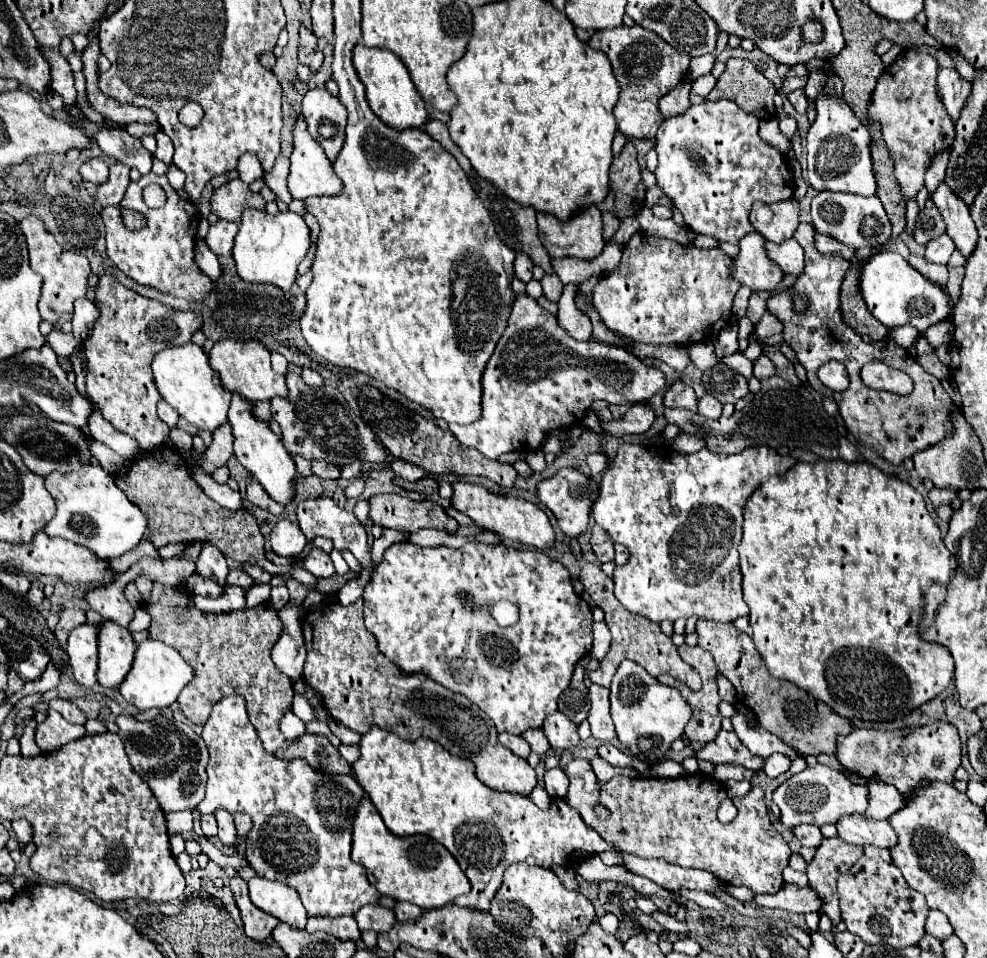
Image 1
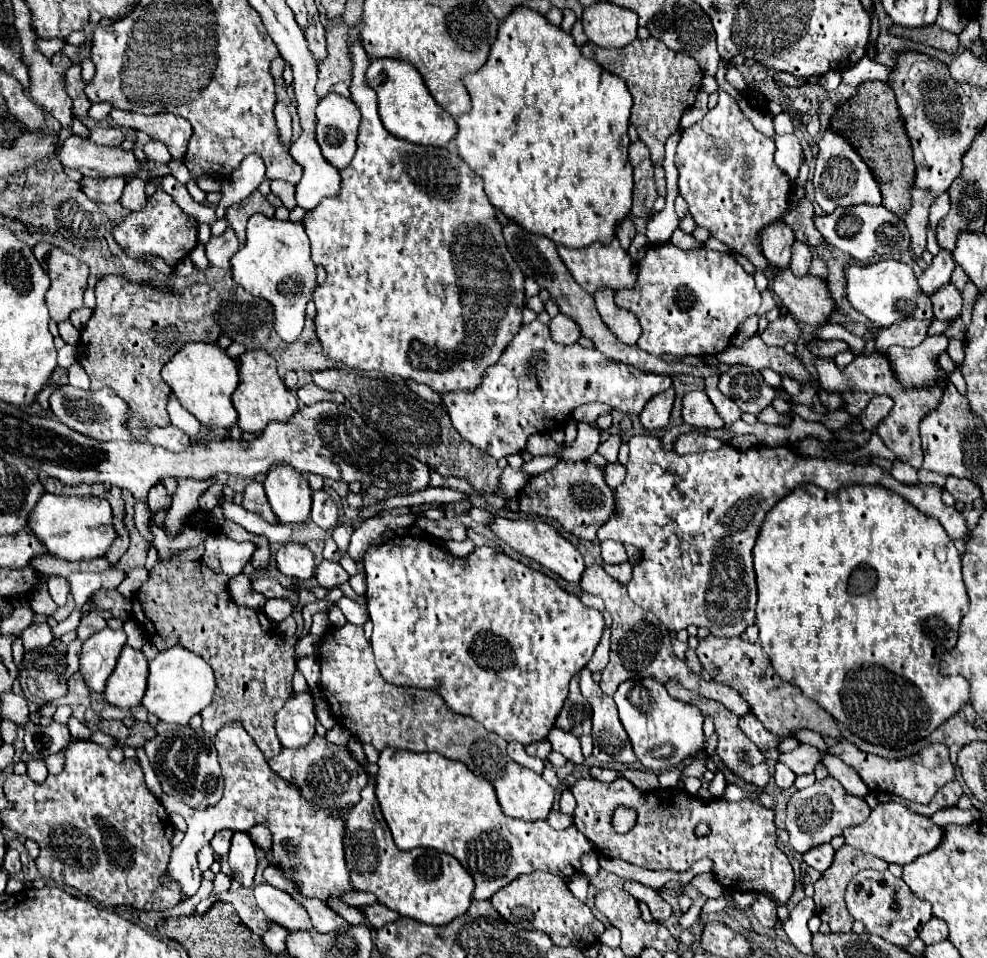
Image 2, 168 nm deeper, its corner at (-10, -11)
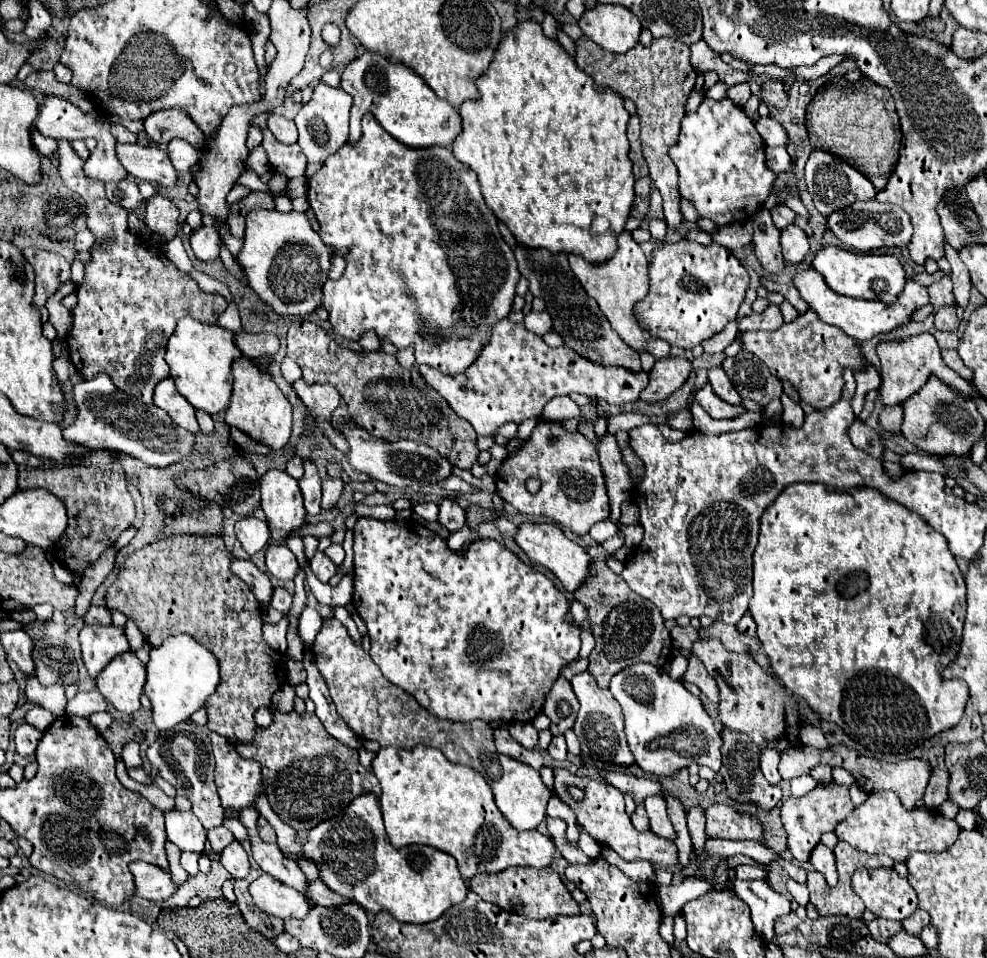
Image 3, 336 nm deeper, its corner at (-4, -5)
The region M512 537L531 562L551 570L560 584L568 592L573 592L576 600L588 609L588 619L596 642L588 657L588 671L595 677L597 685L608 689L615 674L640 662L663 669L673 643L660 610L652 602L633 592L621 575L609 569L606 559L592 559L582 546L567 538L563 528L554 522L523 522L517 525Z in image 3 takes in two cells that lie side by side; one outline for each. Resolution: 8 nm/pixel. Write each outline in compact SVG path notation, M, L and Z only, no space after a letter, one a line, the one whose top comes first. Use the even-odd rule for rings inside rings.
M523 522L517 525L517 530L512 537L531 562L551 570L568 592L574 593L589 576L592 557L573 539L567 538L560 525L554 522L551 524Z
M599 557L591 559L589 576L575 590L574 596L588 609L596 642L588 657L588 671L595 677L597 685L608 689L611 678L633 664L643 662L663 669L673 643L660 610L633 592L623 577L611 571L605 561Z

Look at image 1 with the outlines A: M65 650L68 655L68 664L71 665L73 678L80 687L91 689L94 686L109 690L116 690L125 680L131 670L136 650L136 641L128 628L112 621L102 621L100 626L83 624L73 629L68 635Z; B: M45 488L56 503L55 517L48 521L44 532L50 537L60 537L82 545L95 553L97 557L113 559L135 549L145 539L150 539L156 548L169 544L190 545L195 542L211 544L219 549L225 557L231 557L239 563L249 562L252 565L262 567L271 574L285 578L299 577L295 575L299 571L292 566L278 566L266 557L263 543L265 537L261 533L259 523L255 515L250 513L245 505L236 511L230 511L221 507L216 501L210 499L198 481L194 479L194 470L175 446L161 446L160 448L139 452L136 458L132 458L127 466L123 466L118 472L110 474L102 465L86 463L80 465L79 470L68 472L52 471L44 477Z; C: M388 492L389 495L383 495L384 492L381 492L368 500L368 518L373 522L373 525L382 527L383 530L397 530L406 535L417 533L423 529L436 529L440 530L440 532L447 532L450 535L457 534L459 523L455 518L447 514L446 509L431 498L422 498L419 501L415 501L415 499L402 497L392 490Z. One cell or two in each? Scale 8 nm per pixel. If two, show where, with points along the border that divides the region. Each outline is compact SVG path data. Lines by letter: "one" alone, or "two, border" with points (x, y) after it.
A: two, border (99, 626), (96, 640), (97, 668), (95, 677), (97, 684)
B: two, border (113, 475), (114, 482), (141, 507), (141, 510), (149, 519), (148, 533), (150, 538)
C: one

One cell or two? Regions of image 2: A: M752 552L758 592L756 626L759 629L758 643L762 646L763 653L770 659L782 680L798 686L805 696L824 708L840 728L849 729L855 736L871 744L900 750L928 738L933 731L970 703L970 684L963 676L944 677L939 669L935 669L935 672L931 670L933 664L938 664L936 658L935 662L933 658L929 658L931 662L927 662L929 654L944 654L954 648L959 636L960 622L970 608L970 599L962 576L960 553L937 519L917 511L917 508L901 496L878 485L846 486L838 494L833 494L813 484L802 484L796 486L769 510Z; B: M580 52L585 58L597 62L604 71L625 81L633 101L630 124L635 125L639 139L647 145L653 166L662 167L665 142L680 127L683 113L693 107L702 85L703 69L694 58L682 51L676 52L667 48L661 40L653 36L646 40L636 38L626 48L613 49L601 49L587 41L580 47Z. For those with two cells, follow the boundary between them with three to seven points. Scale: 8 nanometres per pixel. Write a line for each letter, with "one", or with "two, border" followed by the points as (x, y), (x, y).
A: one
B: one

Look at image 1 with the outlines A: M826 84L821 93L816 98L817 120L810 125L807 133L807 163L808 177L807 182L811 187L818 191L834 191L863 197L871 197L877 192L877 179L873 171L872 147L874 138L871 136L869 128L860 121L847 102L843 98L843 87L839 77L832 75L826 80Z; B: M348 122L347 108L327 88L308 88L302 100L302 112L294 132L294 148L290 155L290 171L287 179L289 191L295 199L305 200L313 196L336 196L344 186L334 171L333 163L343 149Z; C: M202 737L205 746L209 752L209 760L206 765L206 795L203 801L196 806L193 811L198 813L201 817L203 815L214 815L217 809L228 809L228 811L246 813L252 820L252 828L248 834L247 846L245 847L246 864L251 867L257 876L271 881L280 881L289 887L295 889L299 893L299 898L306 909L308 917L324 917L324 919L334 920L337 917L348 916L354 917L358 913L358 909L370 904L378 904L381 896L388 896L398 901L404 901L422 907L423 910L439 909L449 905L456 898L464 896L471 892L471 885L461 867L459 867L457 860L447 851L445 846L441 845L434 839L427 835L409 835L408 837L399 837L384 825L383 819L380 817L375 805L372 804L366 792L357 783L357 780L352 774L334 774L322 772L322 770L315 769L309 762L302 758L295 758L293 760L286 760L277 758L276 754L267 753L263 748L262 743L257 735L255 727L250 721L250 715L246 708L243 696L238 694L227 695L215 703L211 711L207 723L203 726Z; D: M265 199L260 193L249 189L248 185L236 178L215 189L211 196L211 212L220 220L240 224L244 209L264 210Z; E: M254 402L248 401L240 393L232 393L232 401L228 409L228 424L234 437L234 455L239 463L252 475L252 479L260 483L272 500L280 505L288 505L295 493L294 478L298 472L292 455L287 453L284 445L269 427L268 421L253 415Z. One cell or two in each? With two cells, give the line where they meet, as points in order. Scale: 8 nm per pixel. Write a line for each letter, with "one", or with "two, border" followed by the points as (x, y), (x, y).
A: one
B: two, border (301, 115), (306, 131), (323, 150), (326, 158), (332, 164)
C: two, border (366, 796), (358, 804), (354, 815), (350, 857), (364, 868), (367, 879), (382, 895)
D: one
E: one

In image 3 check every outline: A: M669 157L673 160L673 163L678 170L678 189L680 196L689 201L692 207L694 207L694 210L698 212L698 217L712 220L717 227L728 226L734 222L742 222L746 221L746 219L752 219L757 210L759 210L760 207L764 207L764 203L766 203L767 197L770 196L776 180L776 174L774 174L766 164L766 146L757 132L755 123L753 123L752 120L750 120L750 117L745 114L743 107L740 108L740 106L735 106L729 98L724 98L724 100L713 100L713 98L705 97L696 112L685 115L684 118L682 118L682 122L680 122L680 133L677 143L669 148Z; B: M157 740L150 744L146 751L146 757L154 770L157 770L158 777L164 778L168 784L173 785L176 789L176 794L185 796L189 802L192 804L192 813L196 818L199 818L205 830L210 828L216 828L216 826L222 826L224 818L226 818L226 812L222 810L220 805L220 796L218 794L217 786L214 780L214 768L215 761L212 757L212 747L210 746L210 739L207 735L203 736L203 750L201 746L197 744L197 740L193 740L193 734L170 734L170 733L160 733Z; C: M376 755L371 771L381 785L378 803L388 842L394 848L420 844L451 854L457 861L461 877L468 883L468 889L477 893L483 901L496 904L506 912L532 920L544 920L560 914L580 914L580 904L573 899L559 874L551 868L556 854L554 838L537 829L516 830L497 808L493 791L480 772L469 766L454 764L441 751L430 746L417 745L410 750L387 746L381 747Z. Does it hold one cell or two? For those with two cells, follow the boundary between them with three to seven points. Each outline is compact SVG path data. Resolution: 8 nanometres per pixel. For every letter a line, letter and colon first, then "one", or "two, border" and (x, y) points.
A: one
B: one
C: two, border (550, 867), (510, 866), (497, 873), (477, 873), (468, 883)

